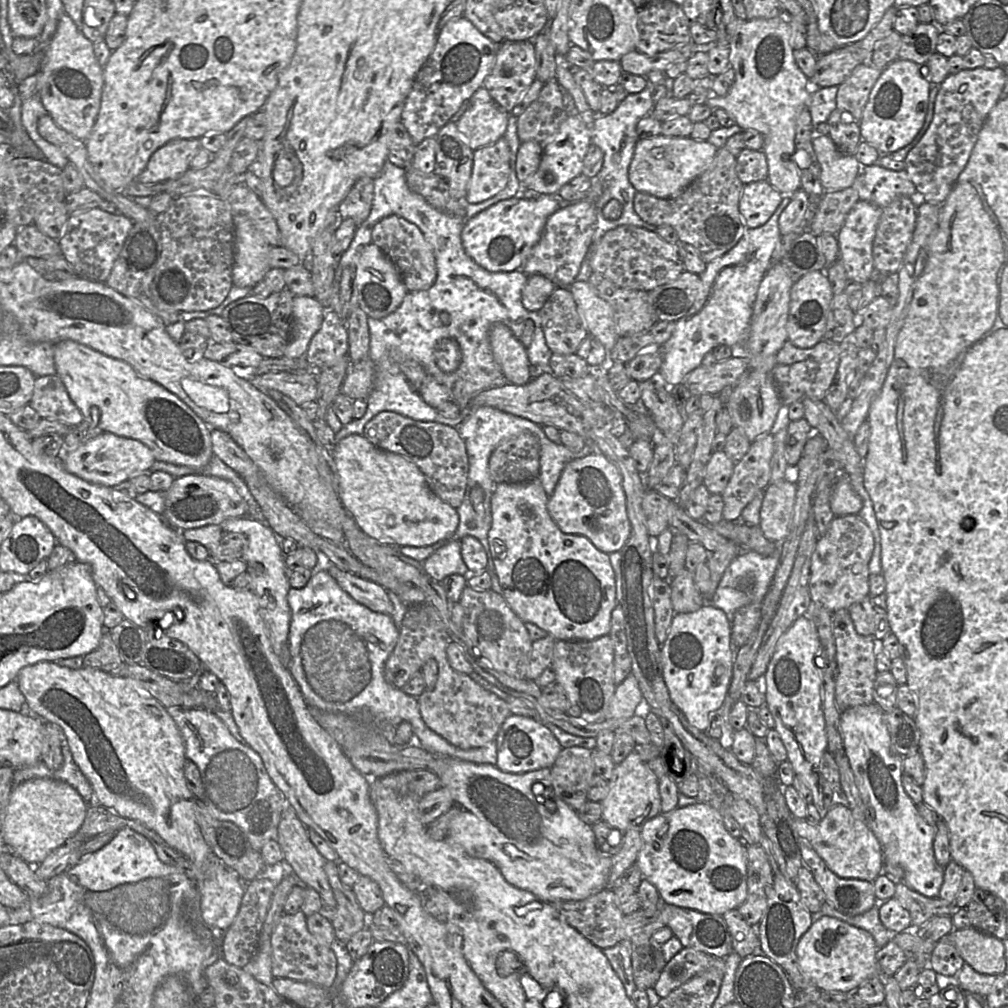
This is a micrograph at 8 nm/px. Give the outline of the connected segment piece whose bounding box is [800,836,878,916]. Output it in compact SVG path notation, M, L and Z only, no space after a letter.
M801 836L800 850L803 863L824 892L826 902L836 910L848 916L856 916L878 904L873 882L837 876Z

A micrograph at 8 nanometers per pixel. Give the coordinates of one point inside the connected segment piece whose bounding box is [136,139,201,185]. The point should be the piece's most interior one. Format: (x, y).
(170, 161)

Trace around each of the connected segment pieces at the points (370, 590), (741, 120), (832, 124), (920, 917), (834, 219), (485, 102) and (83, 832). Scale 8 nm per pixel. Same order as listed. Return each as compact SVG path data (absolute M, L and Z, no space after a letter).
M326 565L326 570L339 586L357 602L375 612L392 614L393 604L389 599L388 591L382 585L332 565Z
M736 17L731 24L729 25L729 63L730 67L734 69L735 79L734 82L730 85L729 91L726 96L718 96L713 91L708 93L708 97L706 99L705 104L712 109L723 108L726 110L733 120L735 124L741 127L742 130L757 130L764 137L764 146L763 152L766 155L767 164L768 164L768 182L782 195L791 195L797 190L801 188L801 179L799 175L799 169L794 160L794 152L796 150L796 142L795 142L795 128L796 128L796 118L801 111L801 109L805 106L808 108L808 101L810 95L812 93L812 85L810 79L808 79L805 74L798 67L793 52L794 49L790 45L790 36L791 29L789 23L785 17L775 17L770 19L757 18L757 19L741 19Z
M835 109L829 116L828 136L833 140L837 149L846 155L855 156L858 144L862 141L860 134L860 123L854 120L844 123L841 119L843 111Z
M904 882L896 883L894 897L909 911L912 930L934 916L952 916L957 909L955 902L948 902L940 897L926 897Z
M854 185L840 191L825 192L815 208L808 230L815 236L837 235L848 213L859 200Z
M482 86L468 101L468 109L456 123L466 144L474 151L500 140L508 126L509 113Z
M89 805L85 820L77 832L84 840L89 840L104 832L118 831L122 827L129 827L137 833L146 837L151 844L153 841L163 841L154 831L148 829L139 821L123 818L113 811L101 805Z

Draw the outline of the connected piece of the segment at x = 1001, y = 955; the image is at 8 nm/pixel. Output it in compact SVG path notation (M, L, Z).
M971 926L953 929L949 936L962 959L976 972L991 975L1005 973L1005 948L1000 939Z

